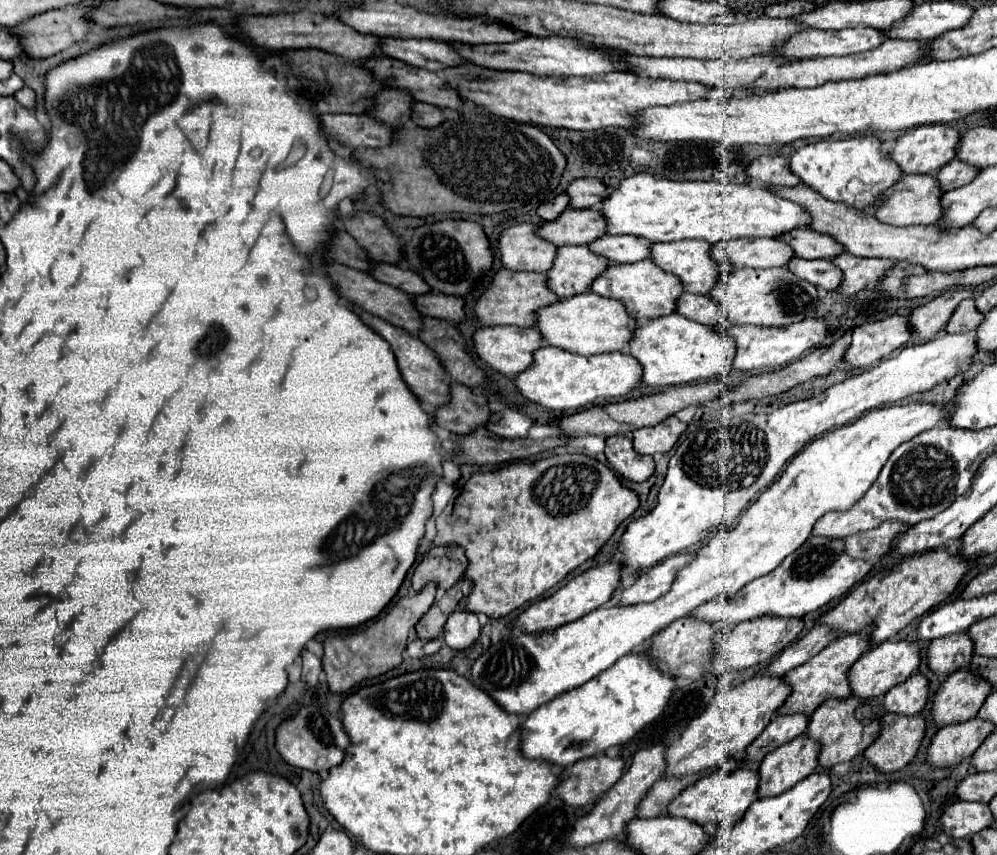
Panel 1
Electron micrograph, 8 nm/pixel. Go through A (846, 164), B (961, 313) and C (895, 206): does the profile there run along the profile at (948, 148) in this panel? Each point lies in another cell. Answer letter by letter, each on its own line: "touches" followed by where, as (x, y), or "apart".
A: touches (894, 162)
B: apart
C: touches (919, 173)

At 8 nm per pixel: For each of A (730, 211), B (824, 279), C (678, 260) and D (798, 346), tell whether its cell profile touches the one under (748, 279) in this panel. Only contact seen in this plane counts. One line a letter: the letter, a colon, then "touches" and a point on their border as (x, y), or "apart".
A: apart
B: touches (800, 278)
C: touches (714, 284)
D: touches (771, 326)

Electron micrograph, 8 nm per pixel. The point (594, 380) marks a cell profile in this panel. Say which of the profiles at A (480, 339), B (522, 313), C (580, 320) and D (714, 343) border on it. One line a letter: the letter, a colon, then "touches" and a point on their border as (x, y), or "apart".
A: touches (531, 363)
B: apart
C: touches (581, 353)
D: touches (637, 362)

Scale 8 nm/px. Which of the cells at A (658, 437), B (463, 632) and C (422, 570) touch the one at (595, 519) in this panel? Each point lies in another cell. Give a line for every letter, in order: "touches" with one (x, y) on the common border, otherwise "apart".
A: apart
B: touches (468, 611)
C: touches (464, 553)

